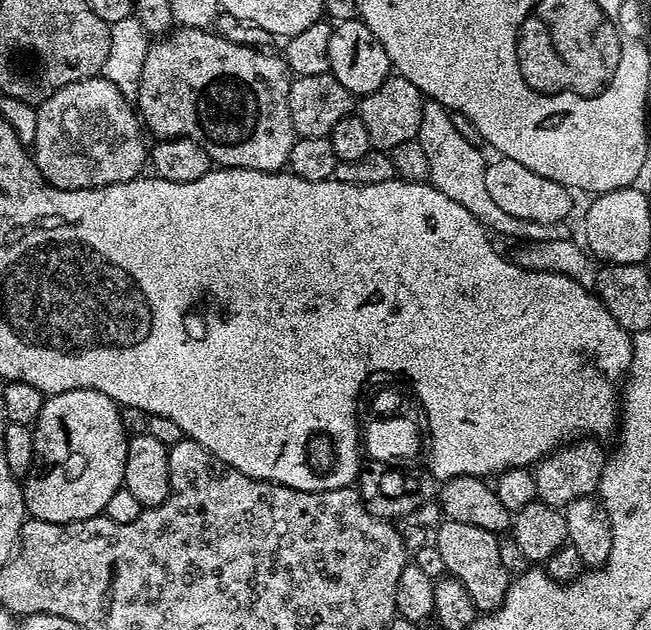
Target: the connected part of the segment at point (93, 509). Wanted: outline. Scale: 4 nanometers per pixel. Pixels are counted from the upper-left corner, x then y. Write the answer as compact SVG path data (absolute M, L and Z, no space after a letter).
M79 388L78 390L63 392L57 396L48 396L42 406L42 414L38 414L36 423L31 425L31 430L34 434L34 462L32 463L30 475L22 484L24 489L24 507L27 515L33 520L54 522L55 524L69 524L70 522L89 520L101 515L106 502L110 502L111 496L114 495L114 490L121 488L124 483L124 467L126 466L126 454L128 453L128 441L130 439L129 433L124 430L124 423L120 420L120 408L116 401L98 390L90 390L89 388Z

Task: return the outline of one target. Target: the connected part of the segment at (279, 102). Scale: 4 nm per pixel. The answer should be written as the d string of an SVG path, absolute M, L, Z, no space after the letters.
M177 27L171 34L161 35L157 40L160 40L157 44L156 41L149 43L146 62L142 62L140 93L136 97L138 115L142 121L143 127L147 129L151 135L153 132L156 138L159 138L161 141L188 137L209 155L213 165L221 168L245 168L246 170L258 170L259 172L281 171L281 169L287 165L290 150L298 138L294 126L292 125L292 119L290 118L290 102L288 101L293 77L288 71L288 64L284 61L283 55L276 53L275 56L272 50L251 48L250 46L242 46L238 42L230 42L226 38L216 35L215 31L207 28Z

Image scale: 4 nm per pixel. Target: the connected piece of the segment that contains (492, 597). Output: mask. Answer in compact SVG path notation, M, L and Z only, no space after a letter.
M447 518L441 521L434 528L434 542L442 554L442 562L446 562L447 575L458 578L458 582L470 590L477 613L492 612L504 600L510 583L510 574L502 566L502 554L498 554L500 541L497 533L482 530L482 526L470 526L467 522L454 522Z

